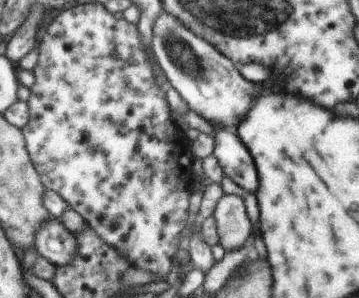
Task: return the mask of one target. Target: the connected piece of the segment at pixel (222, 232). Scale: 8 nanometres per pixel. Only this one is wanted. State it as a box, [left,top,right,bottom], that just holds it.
[213,193,253,252]

